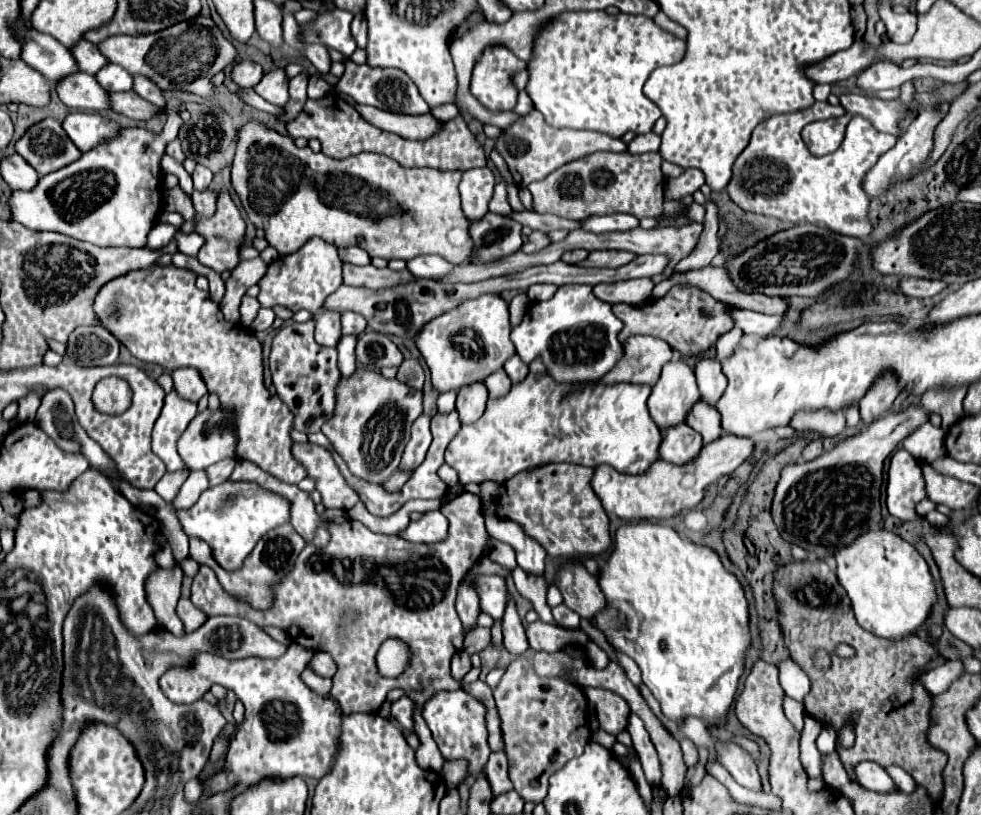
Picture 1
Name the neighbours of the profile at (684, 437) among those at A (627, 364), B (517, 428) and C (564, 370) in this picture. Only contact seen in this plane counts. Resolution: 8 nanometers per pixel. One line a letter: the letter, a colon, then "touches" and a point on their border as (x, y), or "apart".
A: apart
B: touches (659, 444)
C: apart

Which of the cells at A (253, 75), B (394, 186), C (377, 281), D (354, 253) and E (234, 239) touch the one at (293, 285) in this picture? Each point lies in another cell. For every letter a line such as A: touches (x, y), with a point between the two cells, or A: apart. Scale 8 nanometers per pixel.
A: apart
B: touches (306, 241)
C: touches (341, 273)
D: touches (338, 255)
E: apart

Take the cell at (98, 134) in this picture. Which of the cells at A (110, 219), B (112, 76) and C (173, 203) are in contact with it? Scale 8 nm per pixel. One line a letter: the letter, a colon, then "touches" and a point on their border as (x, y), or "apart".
A: touches (103, 140)
B: apart
C: apart

